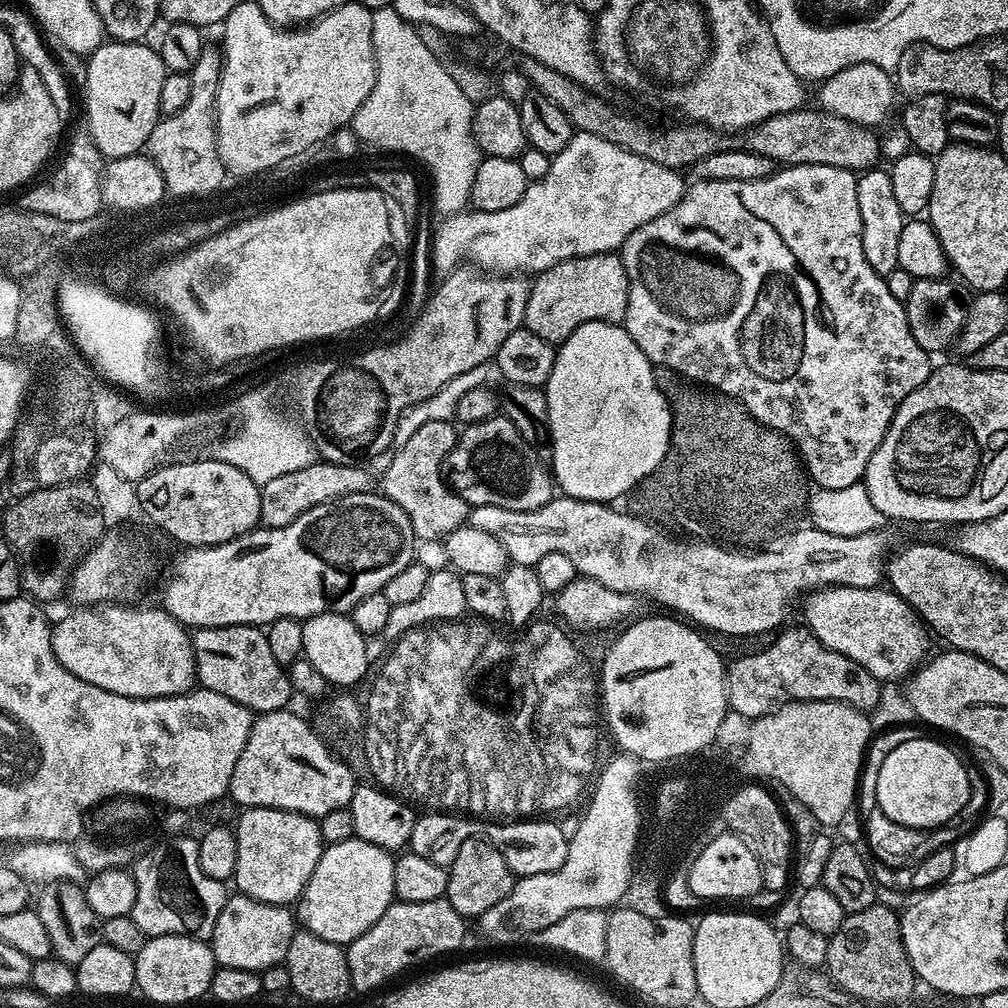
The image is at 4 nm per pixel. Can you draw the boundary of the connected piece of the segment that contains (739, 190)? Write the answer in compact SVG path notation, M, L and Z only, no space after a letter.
M793 164L773 171L771 176L750 182L722 182L721 180L696 180L689 183L684 196L666 214L646 222L630 238L626 238L618 255L624 261L628 279L628 305L623 328L630 338L646 354L653 365L669 368L681 376L717 392L725 392L744 405L755 420L761 420L781 437L792 441L804 455L803 467L817 489L842 490L861 483L864 471L886 430L898 410L898 406L931 374L933 365L928 364L929 353L914 342L910 334L910 322L906 318L904 304L890 294L887 279L879 276L866 262L862 250L862 214L858 214L857 173L838 166L817 164Z

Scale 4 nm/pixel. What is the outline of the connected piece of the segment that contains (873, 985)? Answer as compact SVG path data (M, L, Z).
M883 902L871 904L866 910L845 915L842 926L828 942L828 963L826 972L829 977L845 992L867 998L904 998L913 991L912 964L902 942L900 916L892 913Z

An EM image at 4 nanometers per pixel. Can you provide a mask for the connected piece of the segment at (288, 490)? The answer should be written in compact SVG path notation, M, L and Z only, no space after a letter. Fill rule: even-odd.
M313 462L302 466L300 470L291 471L266 482L260 489L260 524L265 528L290 526L294 518L306 510L346 494L373 491L372 476L367 467L350 464L330 464Z

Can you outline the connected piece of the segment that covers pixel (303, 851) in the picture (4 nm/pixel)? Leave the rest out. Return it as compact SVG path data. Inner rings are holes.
M245 808L239 813L234 831L238 842L235 891L258 902L295 905L326 847L319 823L300 812L277 808Z

